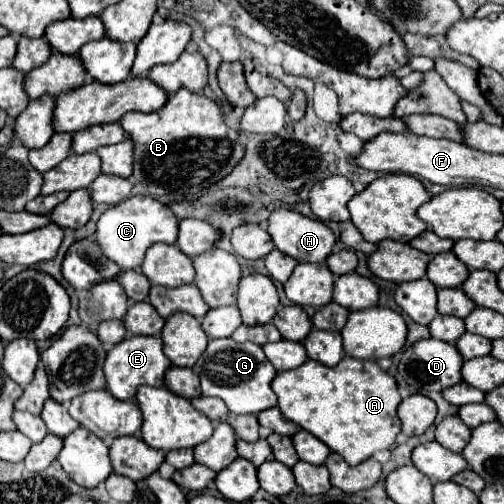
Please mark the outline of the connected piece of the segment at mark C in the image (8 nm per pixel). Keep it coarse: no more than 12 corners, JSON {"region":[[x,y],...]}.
{"region":[[147,195],[97,223],[97,243],[121,269],[153,243],[175,243],[179,219]]}

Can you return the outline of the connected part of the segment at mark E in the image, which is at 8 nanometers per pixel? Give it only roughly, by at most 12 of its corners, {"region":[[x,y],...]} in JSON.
{"region":[[129,335],[107,351],[107,391],[135,399],[161,387],[161,337]]}

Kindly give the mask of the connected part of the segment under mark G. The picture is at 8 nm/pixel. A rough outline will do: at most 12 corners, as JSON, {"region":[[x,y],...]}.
{"region":[[213,339],[193,371],[235,415],[277,405],[255,343]]}

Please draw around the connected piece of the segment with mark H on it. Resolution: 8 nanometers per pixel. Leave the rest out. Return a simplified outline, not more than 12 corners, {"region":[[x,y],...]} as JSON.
{"region":[[281,207],[267,223],[275,247],[321,263],[335,235],[325,223]]}

